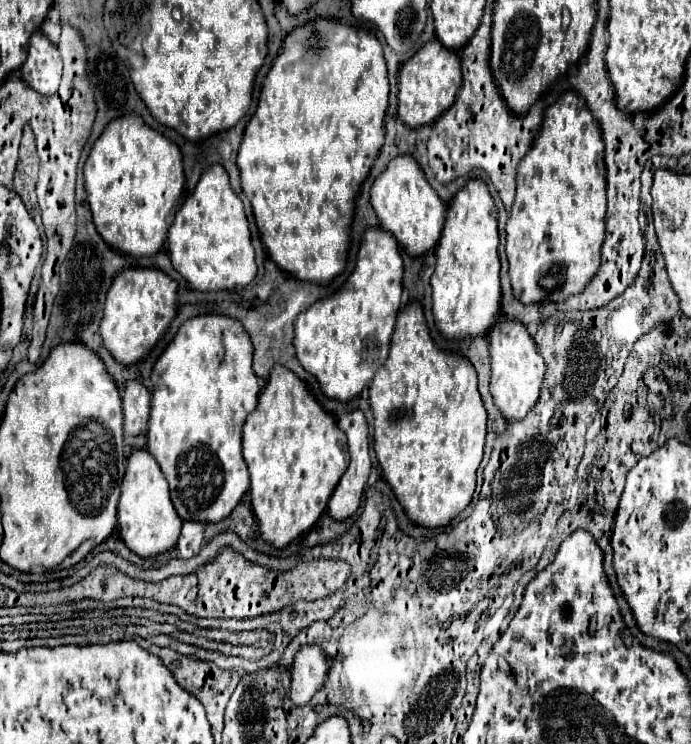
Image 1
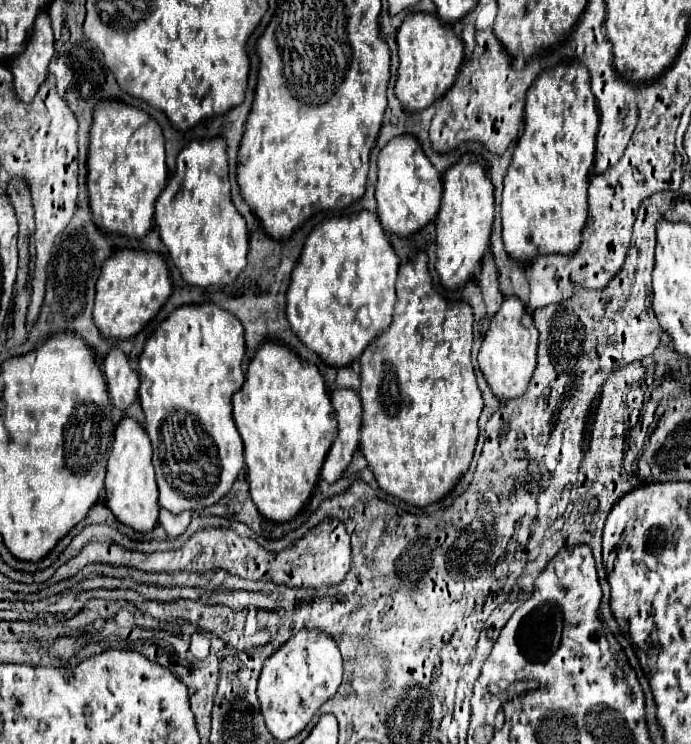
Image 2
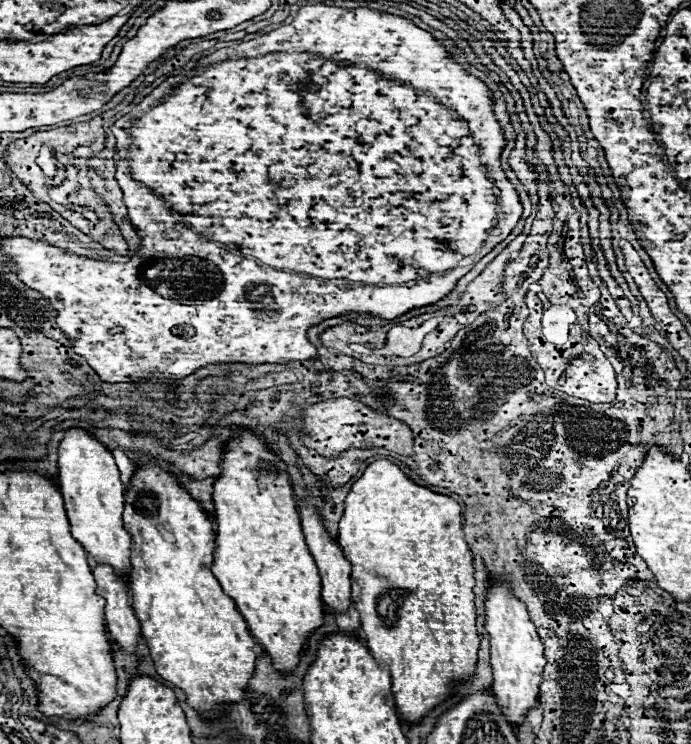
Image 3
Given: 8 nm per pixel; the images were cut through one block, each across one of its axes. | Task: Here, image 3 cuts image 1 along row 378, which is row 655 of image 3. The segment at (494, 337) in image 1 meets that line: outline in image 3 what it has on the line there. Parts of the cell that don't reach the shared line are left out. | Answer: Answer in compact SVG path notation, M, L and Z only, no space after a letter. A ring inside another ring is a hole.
M490 584L486 596L486 632L490 634L490 654L492 654L492 670L494 684L492 694L496 696L496 704L512 726L520 726L538 702L538 690L542 684L542 670L546 660L542 656L542 640L536 634L536 626L530 622L526 606L512 596L508 584Z

